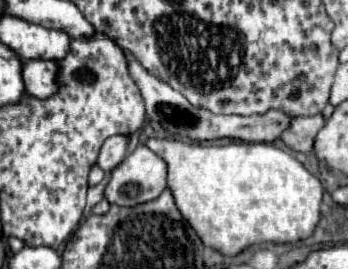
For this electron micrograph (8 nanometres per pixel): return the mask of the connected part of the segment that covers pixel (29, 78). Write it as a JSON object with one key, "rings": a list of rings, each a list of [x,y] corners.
{"rings":[[[29,59],[23,63],[21,75],[27,95],[33,95],[37,99],[47,99],[57,91],[57,83],[55,83],[57,61]]]}

